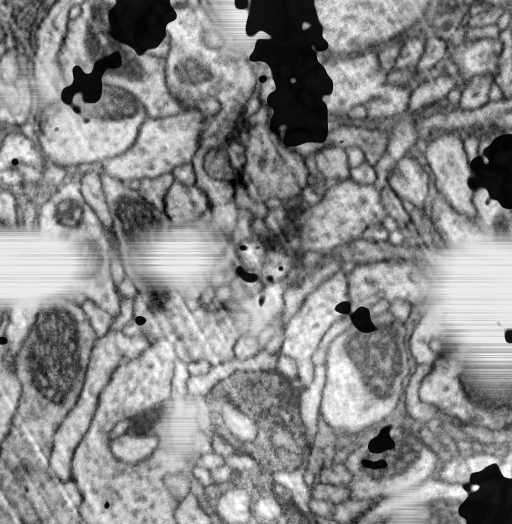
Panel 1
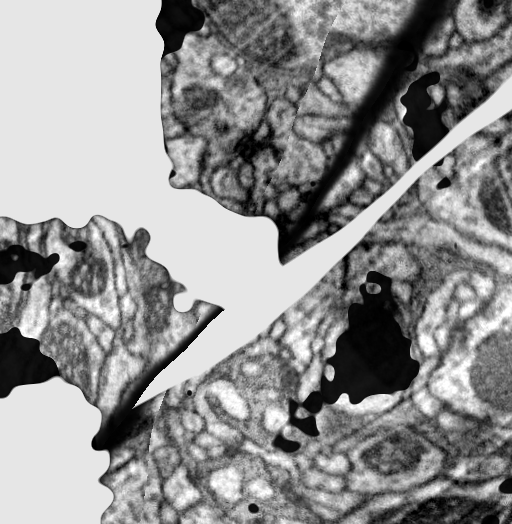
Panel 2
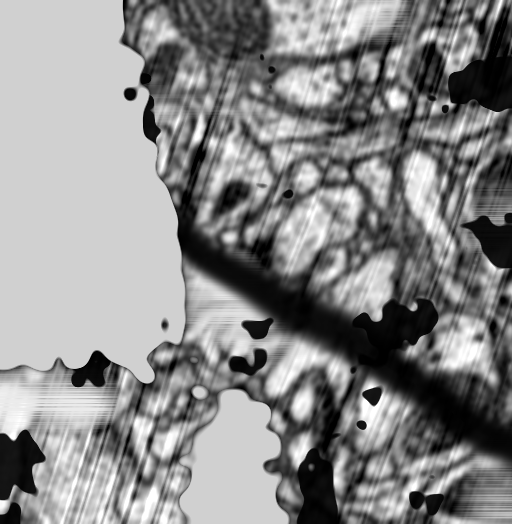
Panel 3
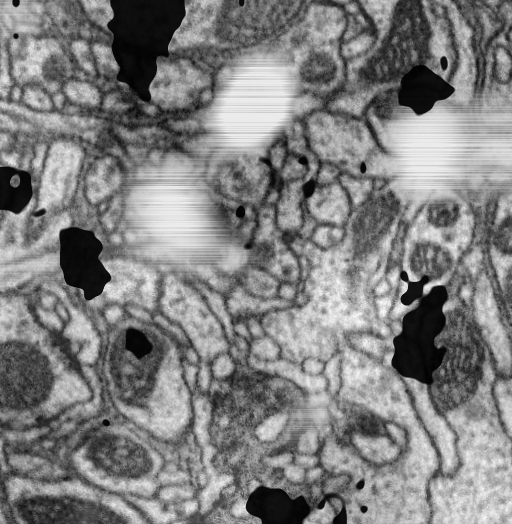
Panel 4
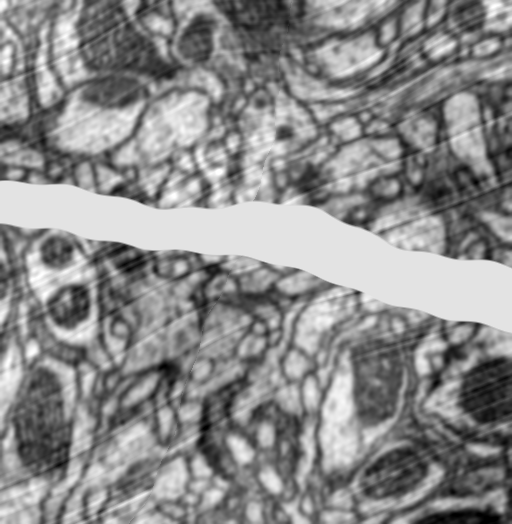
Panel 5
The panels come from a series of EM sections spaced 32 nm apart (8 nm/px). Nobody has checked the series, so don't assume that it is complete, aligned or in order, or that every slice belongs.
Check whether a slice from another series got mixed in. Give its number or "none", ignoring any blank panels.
none

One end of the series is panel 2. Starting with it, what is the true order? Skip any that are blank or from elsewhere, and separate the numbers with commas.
2, 1, 4, 5, 3

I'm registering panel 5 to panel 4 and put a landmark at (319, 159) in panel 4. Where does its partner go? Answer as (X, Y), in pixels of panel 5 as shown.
(192, 143)

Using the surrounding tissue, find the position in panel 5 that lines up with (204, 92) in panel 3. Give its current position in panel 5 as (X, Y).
(240, 67)

